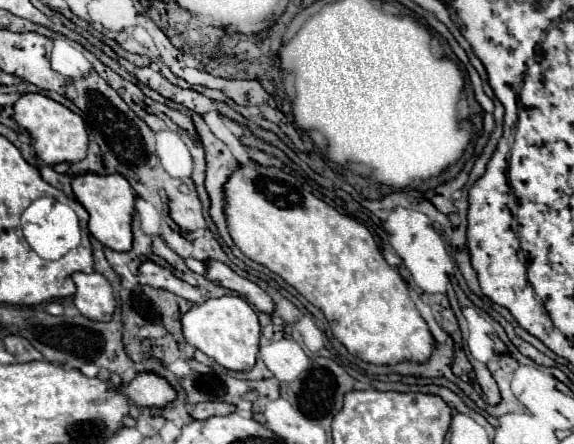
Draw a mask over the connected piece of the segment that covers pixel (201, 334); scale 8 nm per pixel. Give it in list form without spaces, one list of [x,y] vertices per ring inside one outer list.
[[[224,295],[218,299],[208,299],[202,305],[192,305],[192,309],[182,317],[184,339],[214,359],[218,365],[232,371],[250,371],[258,357],[260,323],[256,311],[238,295]]]

